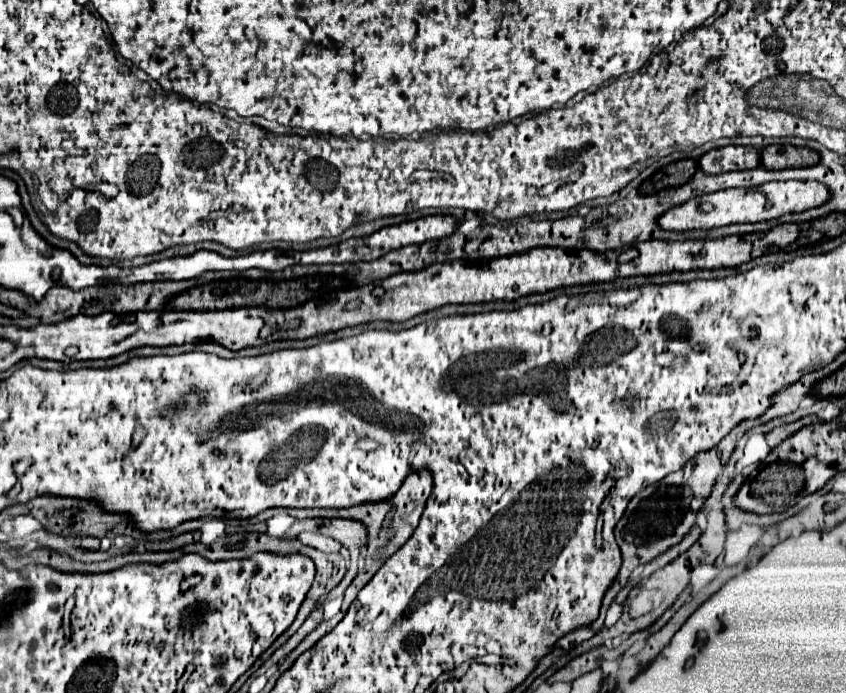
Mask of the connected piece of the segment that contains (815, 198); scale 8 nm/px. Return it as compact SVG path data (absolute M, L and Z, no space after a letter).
M770 181L760 187L750 189L724 189L706 193L686 203L668 209L656 219L660 229L666 231L690 231L690 229L712 229L730 223L756 223L766 219L776 219L786 213L798 213L828 201L828 189L818 181Z

